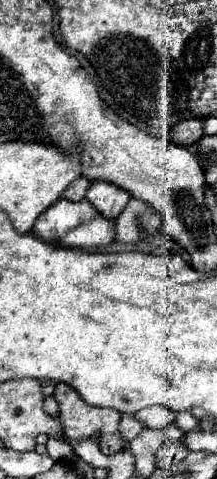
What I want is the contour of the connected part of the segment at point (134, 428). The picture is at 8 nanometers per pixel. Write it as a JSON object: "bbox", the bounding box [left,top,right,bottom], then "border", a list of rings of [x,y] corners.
{"bbox":[121,413,143,441],"border":[[[121,413],[121,435],[125,435],[127,441],[137,437],[141,433],[141,429],[143,429],[143,425],[141,425],[141,421],[135,415]]]}

